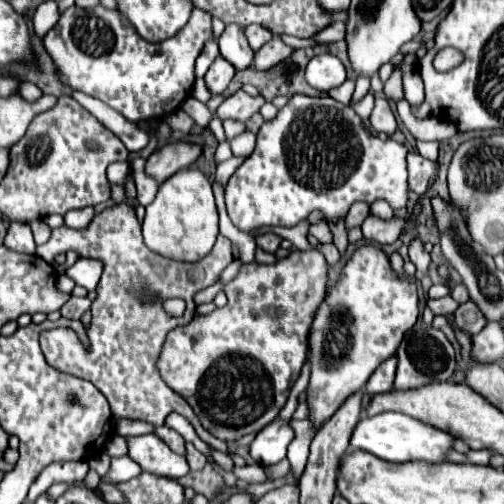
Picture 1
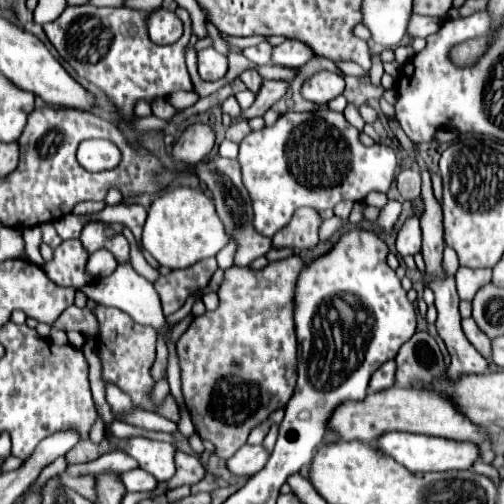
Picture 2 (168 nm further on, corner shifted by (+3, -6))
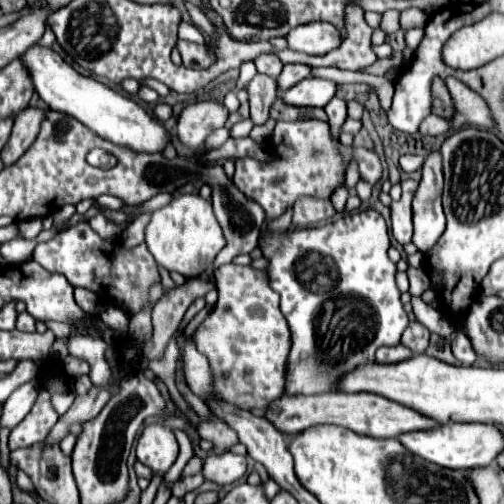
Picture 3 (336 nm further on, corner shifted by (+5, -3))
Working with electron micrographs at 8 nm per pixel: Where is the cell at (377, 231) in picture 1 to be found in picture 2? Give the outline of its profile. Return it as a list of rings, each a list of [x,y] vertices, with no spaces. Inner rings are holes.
[[[389,200],[387,206],[381,210],[377,222],[375,222],[377,232],[381,232],[381,234],[393,232],[395,224],[397,224],[397,220],[399,220],[399,214],[401,214],[401,204],[395,202],[395,200]]]

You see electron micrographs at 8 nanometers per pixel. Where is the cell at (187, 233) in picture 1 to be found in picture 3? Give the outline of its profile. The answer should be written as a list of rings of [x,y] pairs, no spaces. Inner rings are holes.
[[[177,195],[169,205],[157,209],[145,229],[145,243],[155,261],[167,271],[177,271],[187,279],[199,277],[225,247],[223,231],[213,215],[211,201],[201,195]]]

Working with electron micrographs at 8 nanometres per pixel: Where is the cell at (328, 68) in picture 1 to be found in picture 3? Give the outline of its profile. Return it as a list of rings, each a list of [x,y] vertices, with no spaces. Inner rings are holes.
[[[309,77],[287,89],[281,99],[293,107],[325,107],[335,97],[335,89],[333,81]]]

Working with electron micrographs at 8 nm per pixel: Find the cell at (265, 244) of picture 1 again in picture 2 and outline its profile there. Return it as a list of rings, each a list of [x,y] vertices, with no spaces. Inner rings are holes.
[[[301,208],[295,212],[291,222],[273,236],[273,246],[275,248],[293,248],[299,252],[311,250],[307,248],[307,244],[319,242],[317,238],[319,224],[321,224],[321,218],[313,208]]]

